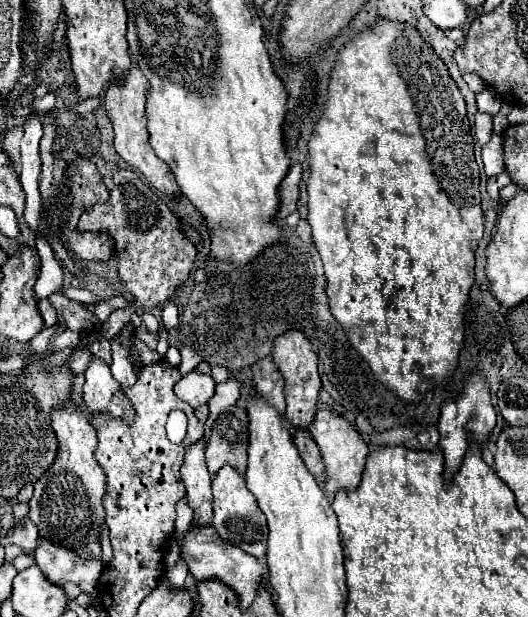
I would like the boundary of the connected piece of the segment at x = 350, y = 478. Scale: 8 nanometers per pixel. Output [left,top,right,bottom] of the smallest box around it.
[308,410,368,498]

